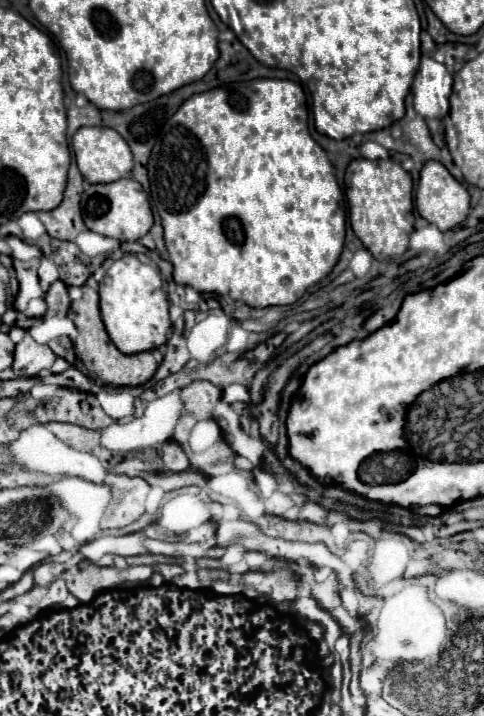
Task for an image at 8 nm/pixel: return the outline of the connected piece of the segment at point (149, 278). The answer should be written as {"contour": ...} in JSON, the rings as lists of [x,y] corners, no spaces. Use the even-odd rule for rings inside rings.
{"contour":[[[138,241],[123,244],[127,248],[123,251],[124,256],[116,259],[99,283],[100,310],[108,336],[116,348],[124,354],[140,354],[166,344],[170,330],[168,298],[162,290],[161,274],[149,257],[149,250]]]}

